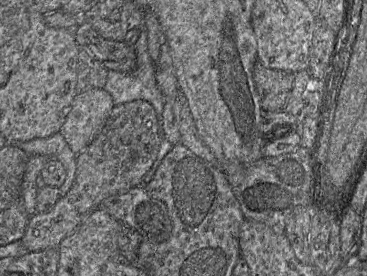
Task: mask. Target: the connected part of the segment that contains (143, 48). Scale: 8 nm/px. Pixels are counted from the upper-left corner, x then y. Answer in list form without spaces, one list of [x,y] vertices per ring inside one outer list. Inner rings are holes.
[[[141,29],[141,33],[133,47],[136,52],[136,68],[129,73],[108,70],[107,81],[103,88],[111,94],[115,105],[134,100],[148,101],[154,107],[160,124],[160,116],[164,110],[164,96],[156,83],[155,68],[148,53],[147,32],[145,29]]]

